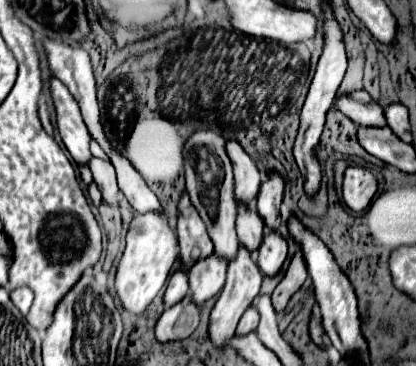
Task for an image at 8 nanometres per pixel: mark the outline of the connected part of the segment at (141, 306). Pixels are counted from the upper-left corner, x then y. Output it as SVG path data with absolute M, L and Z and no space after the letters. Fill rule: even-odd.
M164 210L136 214L130 224L126 236L126 248L116 272L116 292L124 308L136 314L144 312L148 304L156 298L156 294L162 290L176 258L178 258L178 232L176 226L170 224L170 216Z

